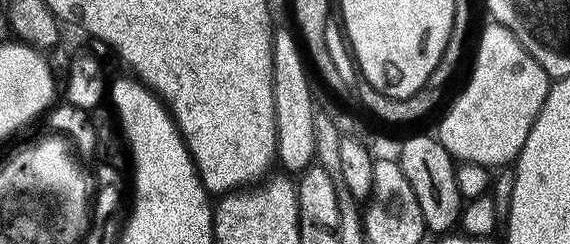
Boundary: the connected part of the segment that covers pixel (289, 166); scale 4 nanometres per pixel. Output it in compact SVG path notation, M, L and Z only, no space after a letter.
M289 30L289 32L277 31L272 38L272 85L274 86L274 114L276 115L276 155L279 163L284 163L283 168L287 173L290 174L301 174L307 171L308 168L312 167L316 160L316 146L315 146L315 132L314 132L314 114L318 111L318 104L312 101L312 84L308 81L310 77L310 68L306 63L305 53L302 51L302 45L298 39L295 31Z

